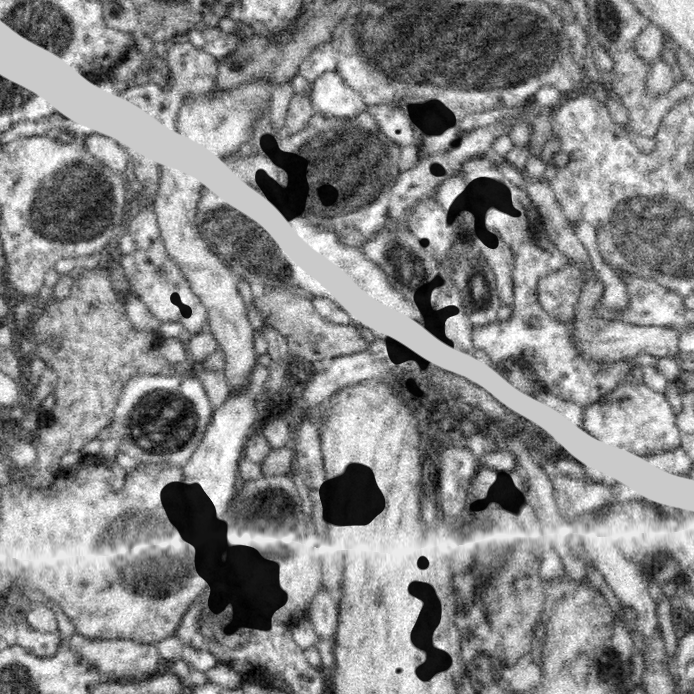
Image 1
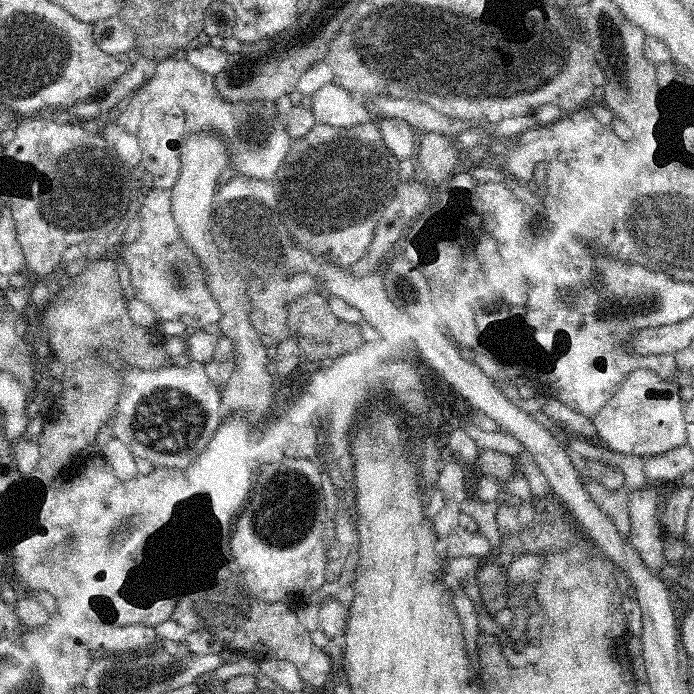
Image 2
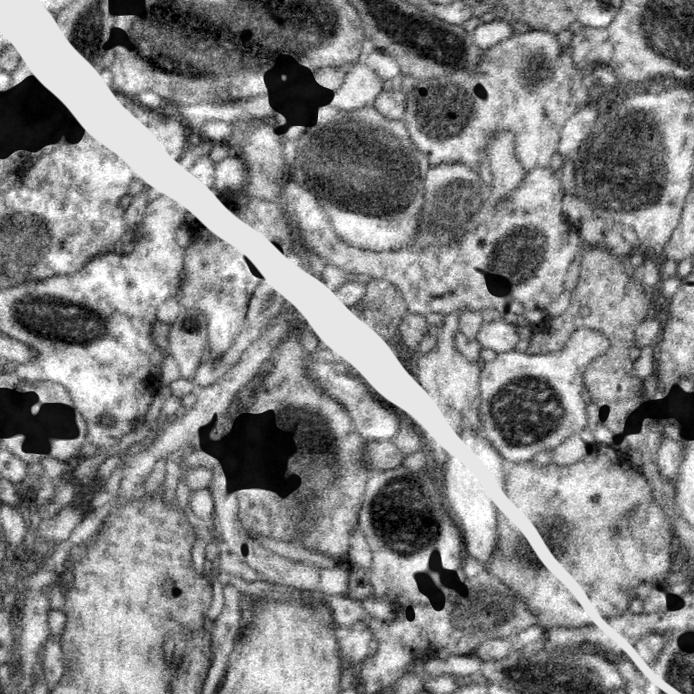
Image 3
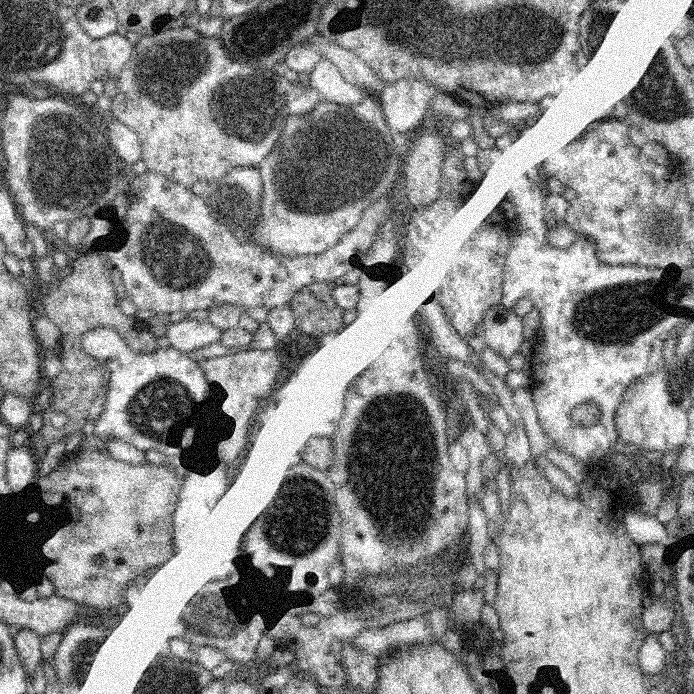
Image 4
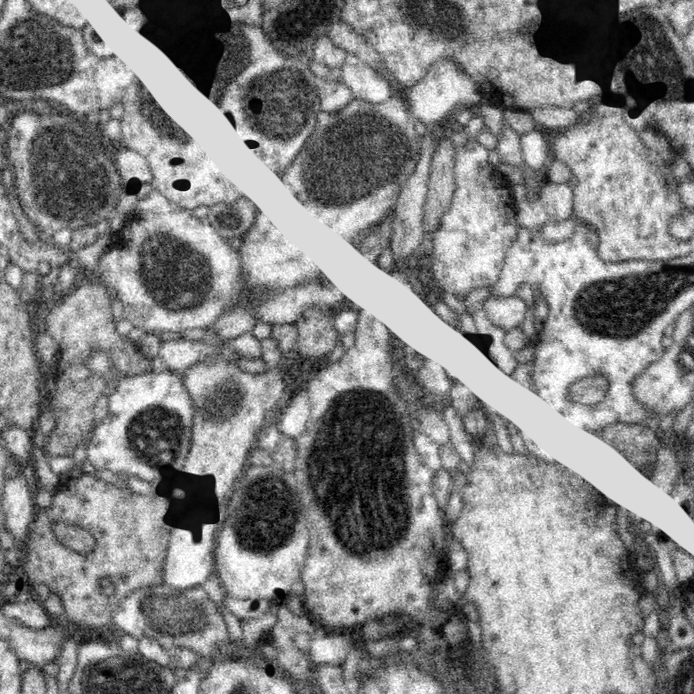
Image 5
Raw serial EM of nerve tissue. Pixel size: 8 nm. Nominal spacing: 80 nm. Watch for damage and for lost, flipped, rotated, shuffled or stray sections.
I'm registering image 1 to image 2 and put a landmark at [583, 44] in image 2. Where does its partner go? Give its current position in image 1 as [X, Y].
[584, 33]

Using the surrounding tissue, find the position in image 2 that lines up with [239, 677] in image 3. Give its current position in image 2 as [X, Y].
[452, 664]

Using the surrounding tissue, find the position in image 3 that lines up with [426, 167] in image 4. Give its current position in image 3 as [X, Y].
[265, 168]

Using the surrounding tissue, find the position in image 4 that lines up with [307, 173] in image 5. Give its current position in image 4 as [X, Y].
[281, 175]

